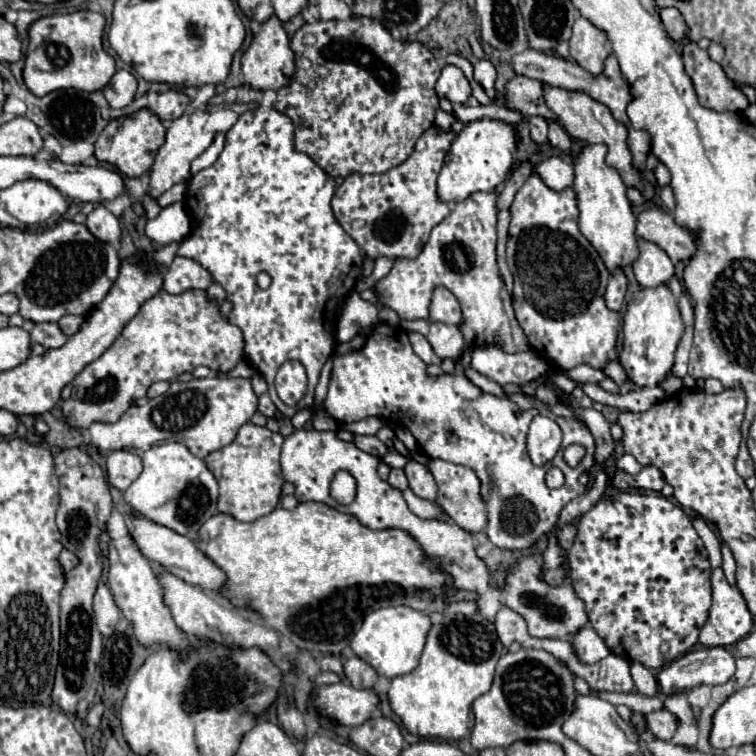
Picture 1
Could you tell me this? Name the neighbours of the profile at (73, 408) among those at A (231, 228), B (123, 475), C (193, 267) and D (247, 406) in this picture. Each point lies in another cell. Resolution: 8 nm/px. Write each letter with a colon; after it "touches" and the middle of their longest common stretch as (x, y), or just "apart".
A: touches (242, 335)
B: apart
C: touches (182, 291)
D: touches (109, 422)

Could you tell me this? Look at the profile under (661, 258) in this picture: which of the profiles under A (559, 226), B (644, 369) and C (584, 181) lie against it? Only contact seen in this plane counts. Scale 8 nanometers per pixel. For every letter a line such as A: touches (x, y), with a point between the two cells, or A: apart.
A: apart
B: touches (653, 286)
C: touches (638, 252)

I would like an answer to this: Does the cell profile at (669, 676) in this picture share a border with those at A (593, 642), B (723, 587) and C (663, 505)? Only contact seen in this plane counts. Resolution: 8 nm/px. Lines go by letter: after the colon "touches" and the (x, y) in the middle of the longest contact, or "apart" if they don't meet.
A: apart
B: touches (713, 646)
C: touches (676, 657)

